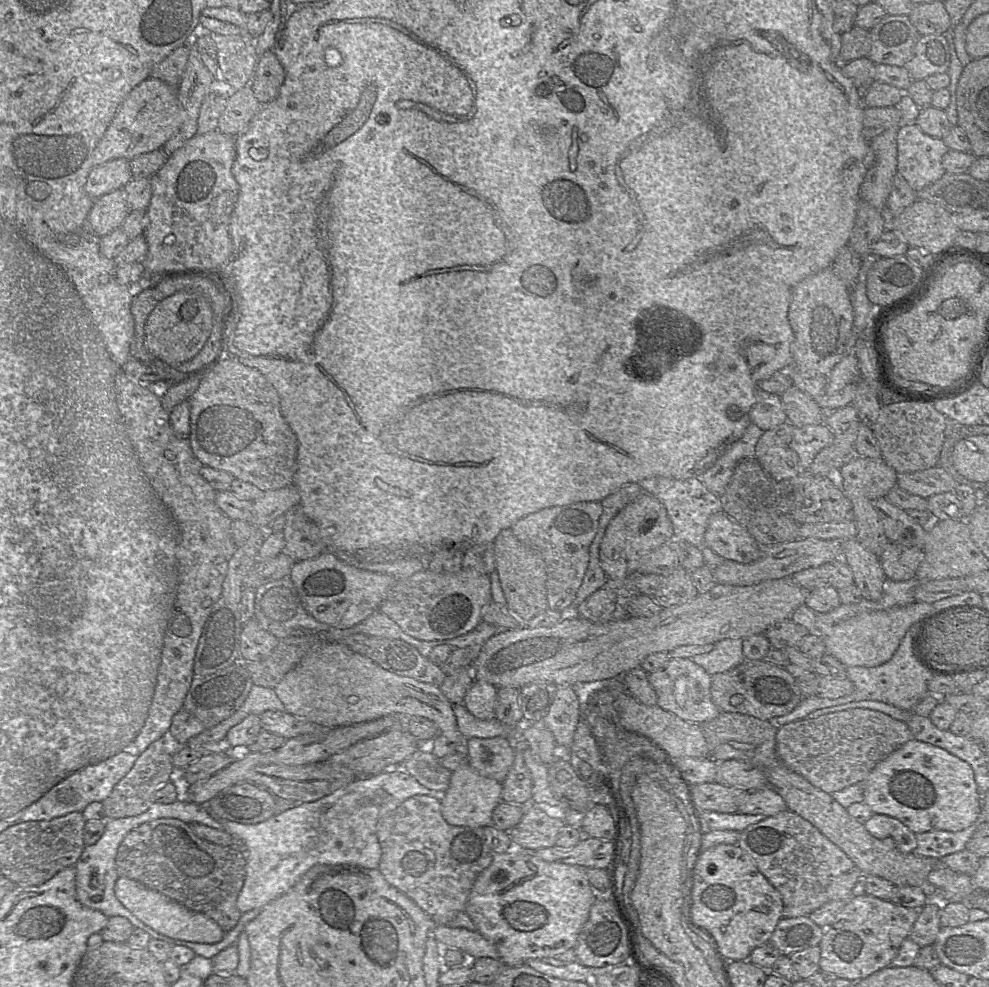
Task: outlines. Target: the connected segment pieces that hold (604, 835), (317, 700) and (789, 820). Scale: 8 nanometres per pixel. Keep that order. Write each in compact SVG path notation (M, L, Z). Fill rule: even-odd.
M592 804L584 813L581 821L583 836L602 840L619 839L619 830L609 809L602 804Z
M341 642L317 644L282 678L274 690L287 713L326 728L357 724L387 715L408 714L433 721L439 733L460 734L454 705L439 686L385 670Z
M788 809L746 827L740 832L738 845L752 857L759 871L779 891L784 906L796 906L805 902L821 893L833 879L856 868L842 849L809 821Z

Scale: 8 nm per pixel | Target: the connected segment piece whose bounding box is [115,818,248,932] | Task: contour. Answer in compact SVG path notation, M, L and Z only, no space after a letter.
M160 818L130 831L116 854L116 869L120 877L140 882L189 910L201 913L217 923L224 932L233 929L241 913L236 902L244 885L248 850L240 853L233 846L224 847L196 836L191 827L176 818Z

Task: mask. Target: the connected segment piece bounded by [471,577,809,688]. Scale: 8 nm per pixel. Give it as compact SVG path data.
M791 577L763 580L749 586L715 583L710 590L698 594L692 600L680 605L662 608L650 618L626 617L619 621L595 623L579 616L562 618L551 627L519 628L500 630L482 645L472 662L474 681L486 681L497 688L520 688L529 683L574 685L603 679L619 679L629 670L641 665L650 654L669 652L682 645L715 644L723 639L744 639L763 634L772 624L790 619L794 611L805 603L808 590L796 584Z

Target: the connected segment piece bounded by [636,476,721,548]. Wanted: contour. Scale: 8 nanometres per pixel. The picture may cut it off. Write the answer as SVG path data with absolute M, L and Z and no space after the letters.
M648 477L636 482L646 492L656 497L665 507L673 526L673 541L687 542L702 548L708 520L712 514L721 510L720 496L712 493L699 477L671 479L666 477Z

